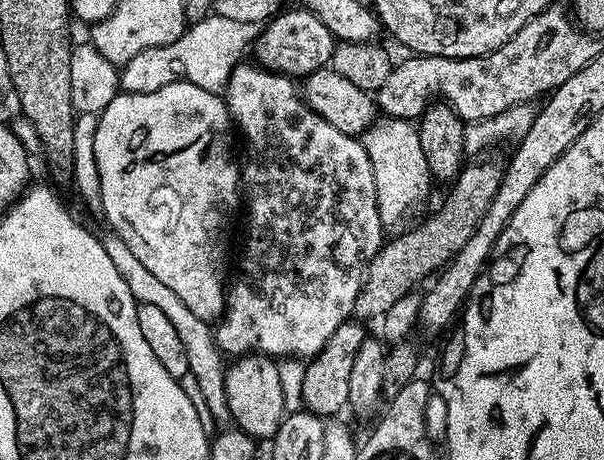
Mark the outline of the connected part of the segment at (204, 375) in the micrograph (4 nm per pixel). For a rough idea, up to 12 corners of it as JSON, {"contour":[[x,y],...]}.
{"contour":[[118,235],[101,244],[133,299],[156,305],[182,339],[212,420],[232,422],[225,359],[195,316]]}

